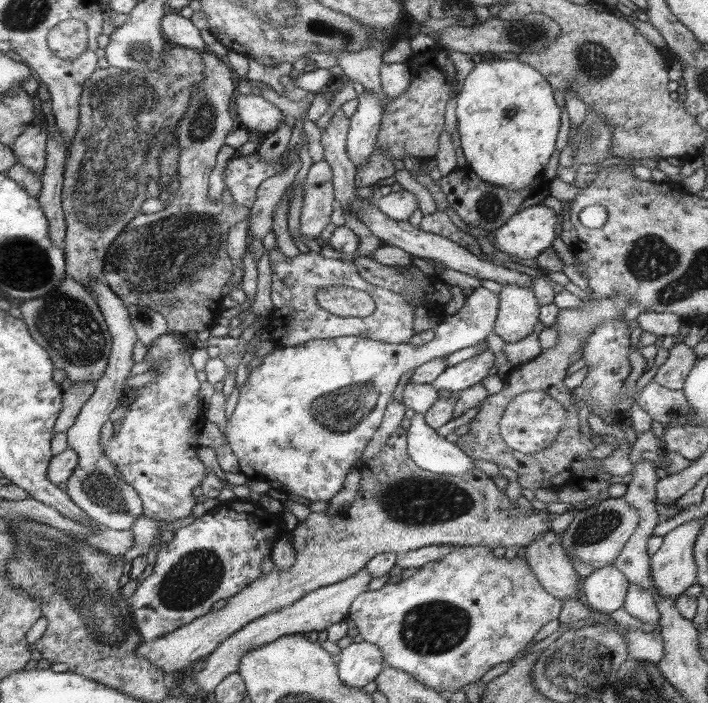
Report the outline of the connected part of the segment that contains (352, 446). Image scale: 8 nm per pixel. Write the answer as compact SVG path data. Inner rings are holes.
M477 288L473 290L467 298L465 298L465 304L463 308L457 310L457 314L453 316L443 316L437 326L433 328L433 340L419 346L419 348L413 348L409 344L383 344L383 342L377 342L377 340L367 340L367 338L329 338L329 340L317 340L317 342L305 342L301 346L289 346L289 348L283 348L279 346L279 350L275 350L273 354L265 356L263 362L251 370L249 378L245 380L245 384L241 386L239 390L239 398L237 398L237 406L231 414L231 418L227 418L227 424L225 424L225 436L227 436L227 444L231 446L235 458L239 460L239 474L245 476L245 480L251 480L251 482L265 482L269 488L271 488L271 494L275 496L287 496L287 494L295 494L295 496L301 496L301 498L307 498L309 502L329 502L331 496L335 496L337 490L341 490L343 482L345 482L345 474L349 472L349 468L355 464L355 460L361 456L363 448L367 446L369 438L373 436L375 428L379 426L381 422L381 416L383 416L383 410L385 410L385 404L387 400L391 398L395 386L397 386L397 380L401 374L409 372L409 370L415 370L417 366L423 366L425 362L429 362L431 358L439 358L443 354L453 354L457 350L463 350L463 348L473 348L475 344L481 344L485 342L487 334L493 332L493 322L497 318L497 310L499 310L499 296L489 292L487 288Z

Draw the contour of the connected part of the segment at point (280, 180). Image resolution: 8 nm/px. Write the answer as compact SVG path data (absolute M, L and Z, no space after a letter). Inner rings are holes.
M295 162L291 166L287 166L285 170L265 178L257 192L255 192L255 202L249 208L249 228L247 228L247 236L249 240L263 240L271 228L273 228L273 214L275 208L285 192L287 186L291 186L291 182L295 180L297 170L301 168L301 162Z

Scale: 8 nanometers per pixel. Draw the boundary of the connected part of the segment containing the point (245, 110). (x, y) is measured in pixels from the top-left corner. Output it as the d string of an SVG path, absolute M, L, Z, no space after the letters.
M239 94L235 100L235 116L243 126L247 126L251 132L257 132L261 138L275 132L279 126L283 126L285 114L281 108L265 100L261 94Z

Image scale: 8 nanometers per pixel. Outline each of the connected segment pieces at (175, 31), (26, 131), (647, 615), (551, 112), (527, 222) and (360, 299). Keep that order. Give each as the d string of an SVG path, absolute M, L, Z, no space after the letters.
M165 14L161 18L159 28L161 28L161 34L165 40L169 40L181 48L191 48L197 52L205 50L199 30L191 24L189 18L181 18L179 14Z
M25 124L11 150L25 168L33 170L37 176L43 174L45 168L45 138L47 134L37 124Z
M637 584L629 586L623 610L627 614L631 614L633 618L637 618L641 624L659 626L661 616L659 616L659 610L657 610L657 604L655 604L653 596L649 592L645 592L643 588L637 588Z
M491 58L489 62L479 62L467 74L461 84L461 90L455 98L455 116L457 116L457 132L461 140L461 150L467 160L467 168L473 170L481 180L499 184L509 192L517 192L527 188L543 172L547 158L551 156L553 142L559 130L559 108L553 100L553 88L545 80L541 72L533 66L513 60L497 60Z
M533 204L513 214L491 236L497 252L509 258L535 260L545 248L553 244L557 214L541 204Z
M345 286L321 288L315 292L315 298L323 310L327 310L329 314L339 316L339 318L365 320L377 308L377 304L373 302L373 298L367 292L355 290L355 288L345 288Z

